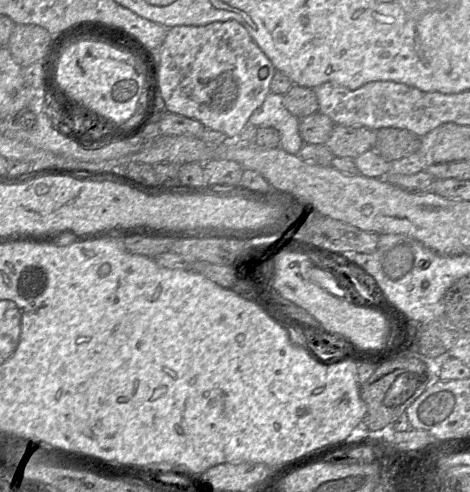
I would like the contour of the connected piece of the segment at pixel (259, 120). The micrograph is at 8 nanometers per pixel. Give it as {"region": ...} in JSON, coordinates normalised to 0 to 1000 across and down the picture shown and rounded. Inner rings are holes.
{"region":[[[574,187],[528,246],[545,258],[587,262],[596,274],[594,299],[615,313],[632,315],[647,293],[636,270],[636,242],[606,220],[602,193]]]}

